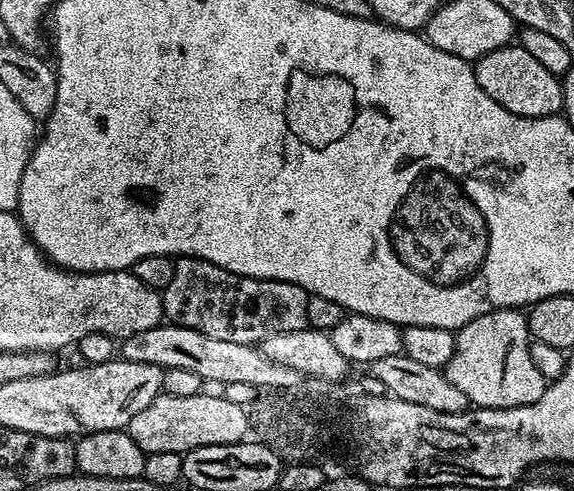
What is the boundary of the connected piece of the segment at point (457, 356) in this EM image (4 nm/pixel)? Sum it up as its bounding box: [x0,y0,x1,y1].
[445,308,547,408]

